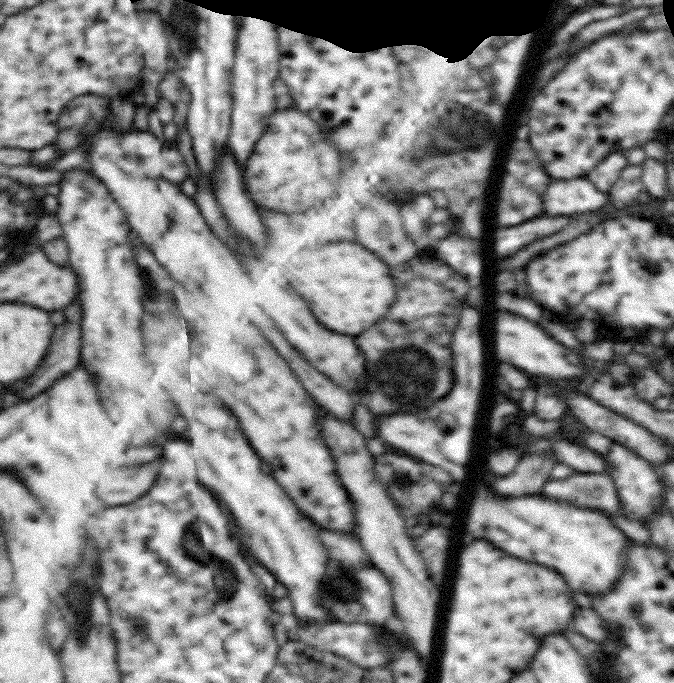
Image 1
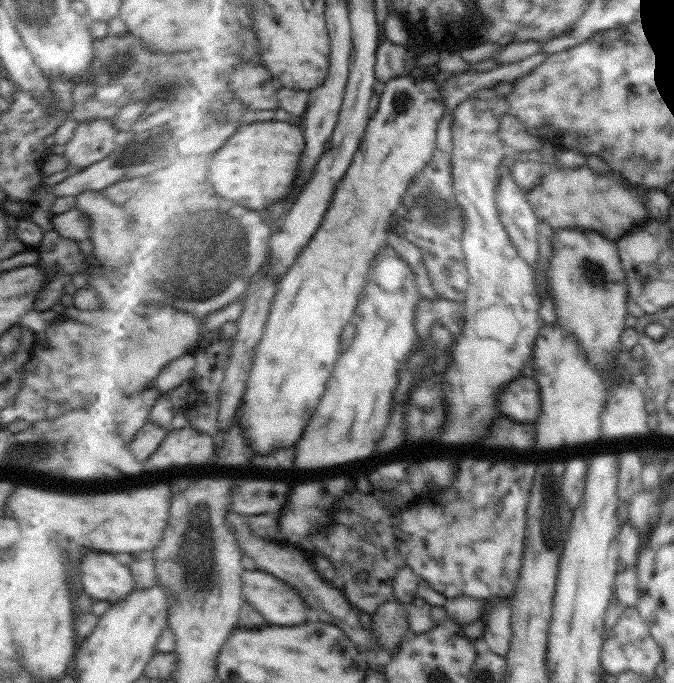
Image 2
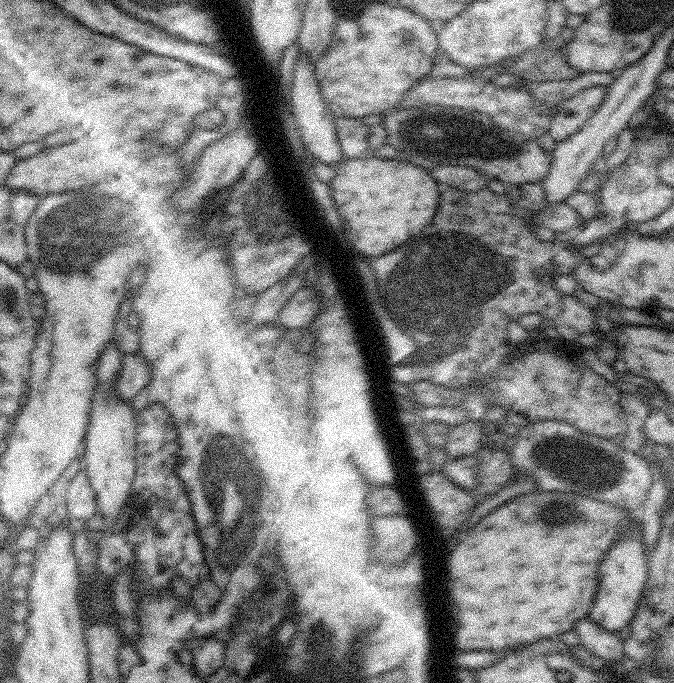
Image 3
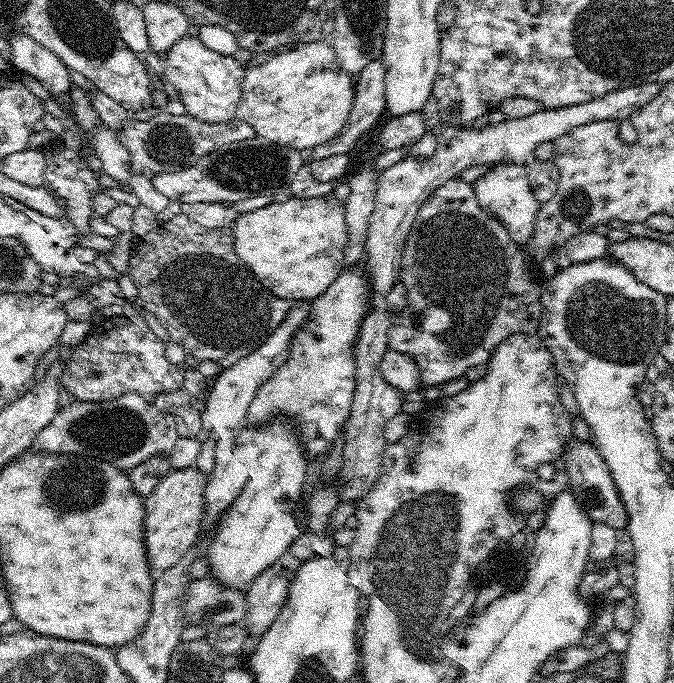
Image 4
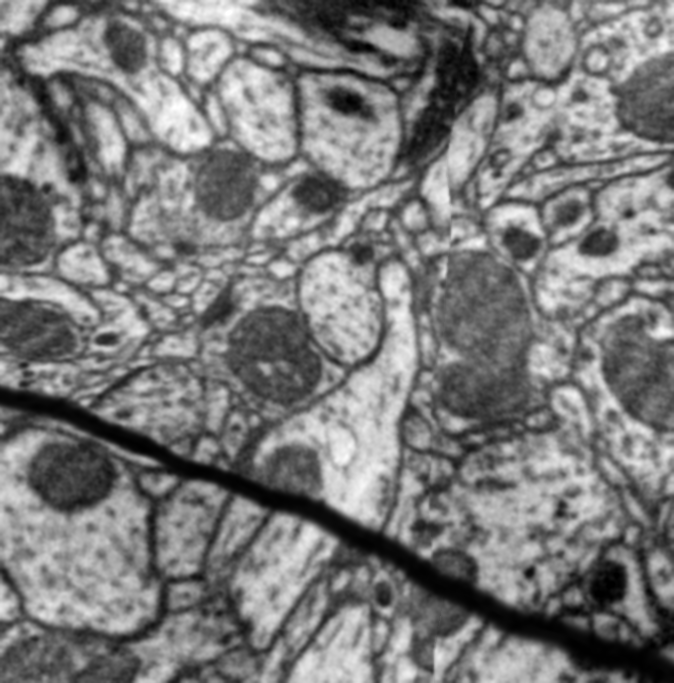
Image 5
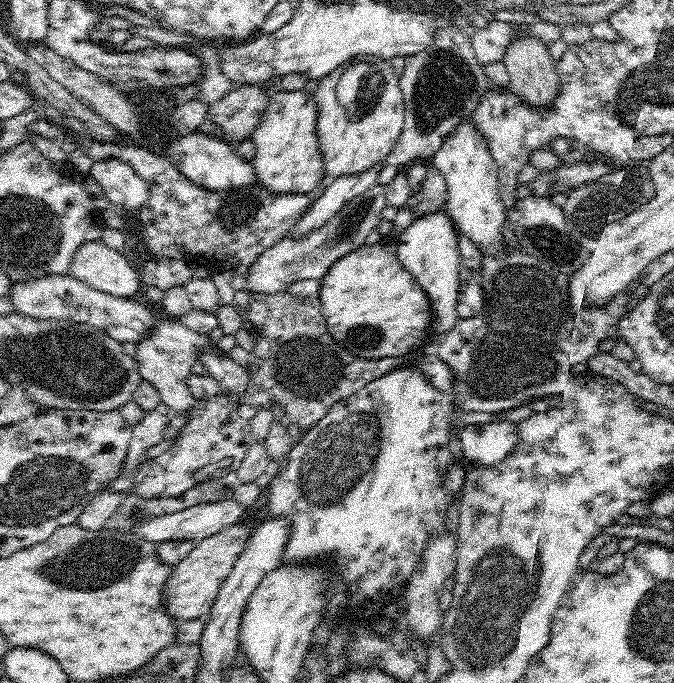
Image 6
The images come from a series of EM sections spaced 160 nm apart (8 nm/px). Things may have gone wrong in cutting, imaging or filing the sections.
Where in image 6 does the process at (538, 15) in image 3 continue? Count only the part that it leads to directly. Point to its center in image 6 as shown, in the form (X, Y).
(285, 146)

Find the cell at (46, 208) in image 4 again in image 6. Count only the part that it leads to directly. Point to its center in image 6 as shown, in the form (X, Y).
(164, 363)

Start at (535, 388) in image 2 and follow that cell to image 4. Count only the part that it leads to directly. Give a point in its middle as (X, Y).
(593, 486)

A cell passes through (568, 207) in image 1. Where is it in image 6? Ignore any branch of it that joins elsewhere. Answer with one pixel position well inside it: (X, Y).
(98, 265)

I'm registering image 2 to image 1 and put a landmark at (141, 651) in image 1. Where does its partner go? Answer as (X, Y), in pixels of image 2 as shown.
(493, 519)

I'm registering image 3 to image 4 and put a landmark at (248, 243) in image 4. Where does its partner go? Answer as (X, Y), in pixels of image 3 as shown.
(412, 216)

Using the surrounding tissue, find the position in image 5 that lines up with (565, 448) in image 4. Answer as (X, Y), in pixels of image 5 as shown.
(595, 515)

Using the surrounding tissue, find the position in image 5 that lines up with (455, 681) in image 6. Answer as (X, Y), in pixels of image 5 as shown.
(405, 669)

